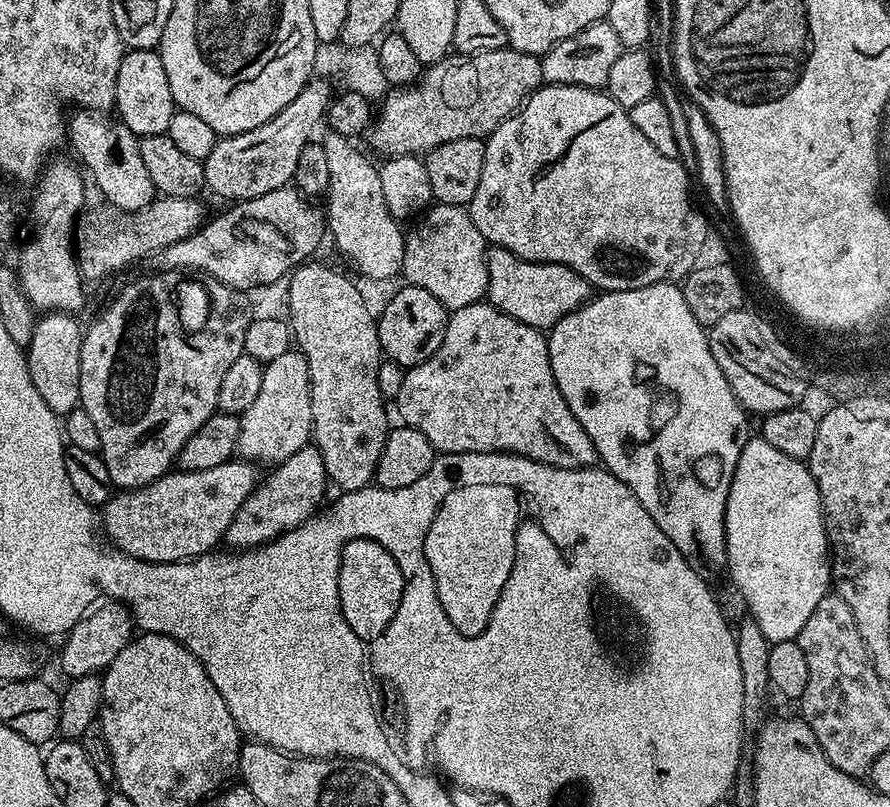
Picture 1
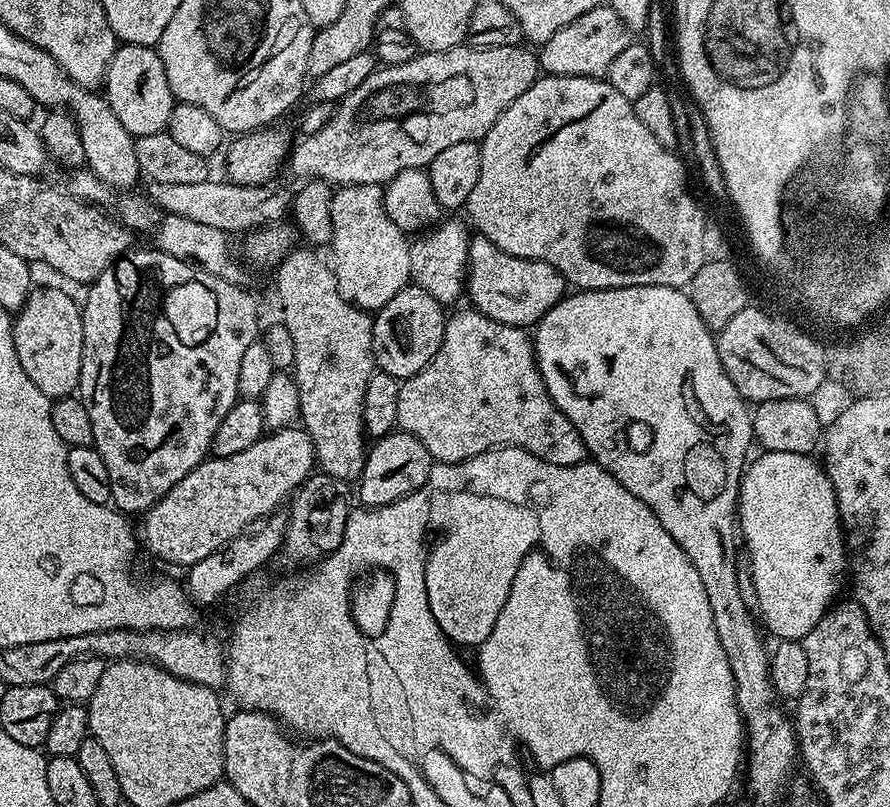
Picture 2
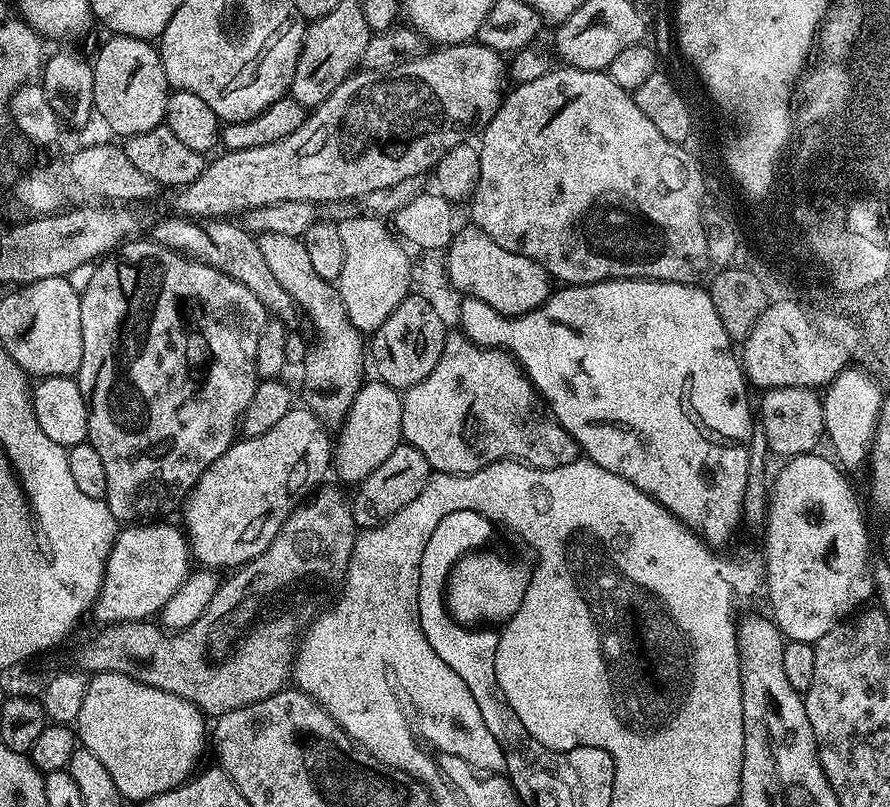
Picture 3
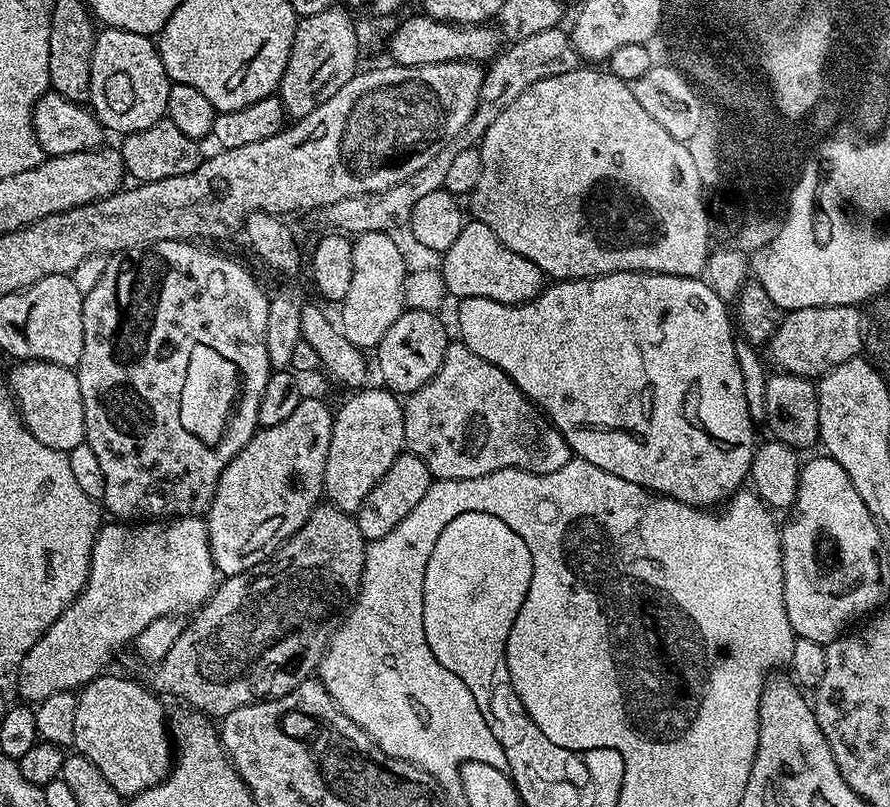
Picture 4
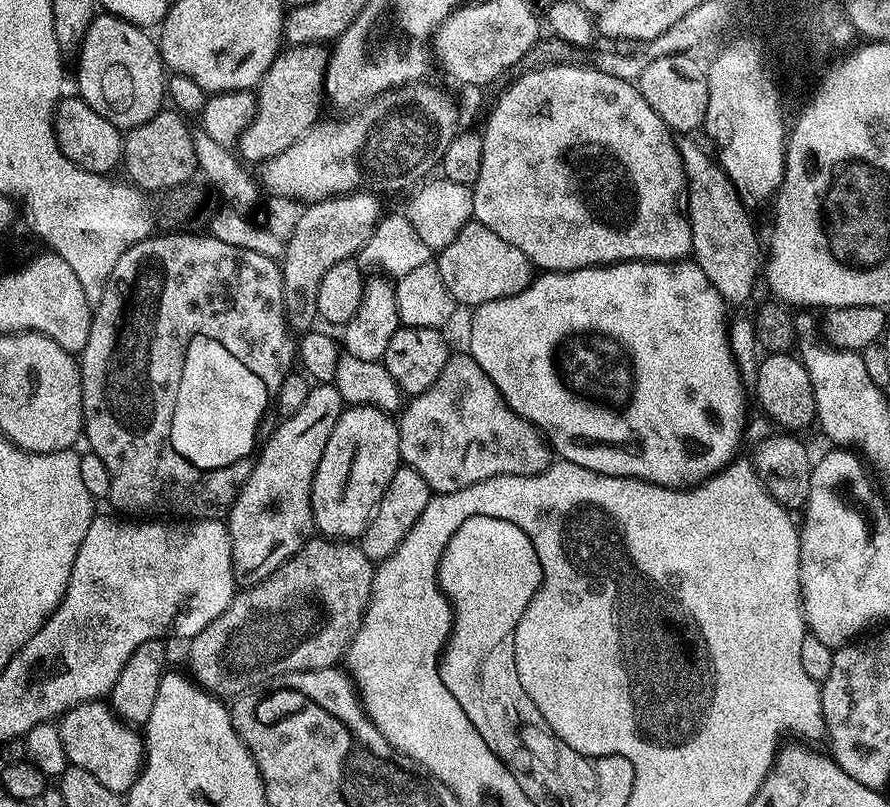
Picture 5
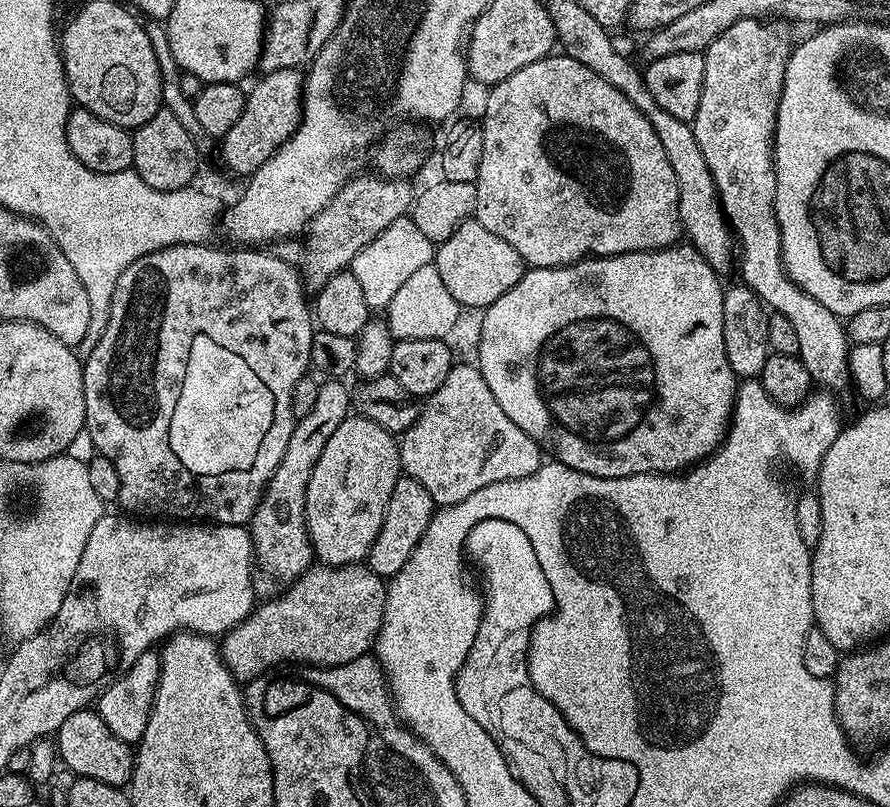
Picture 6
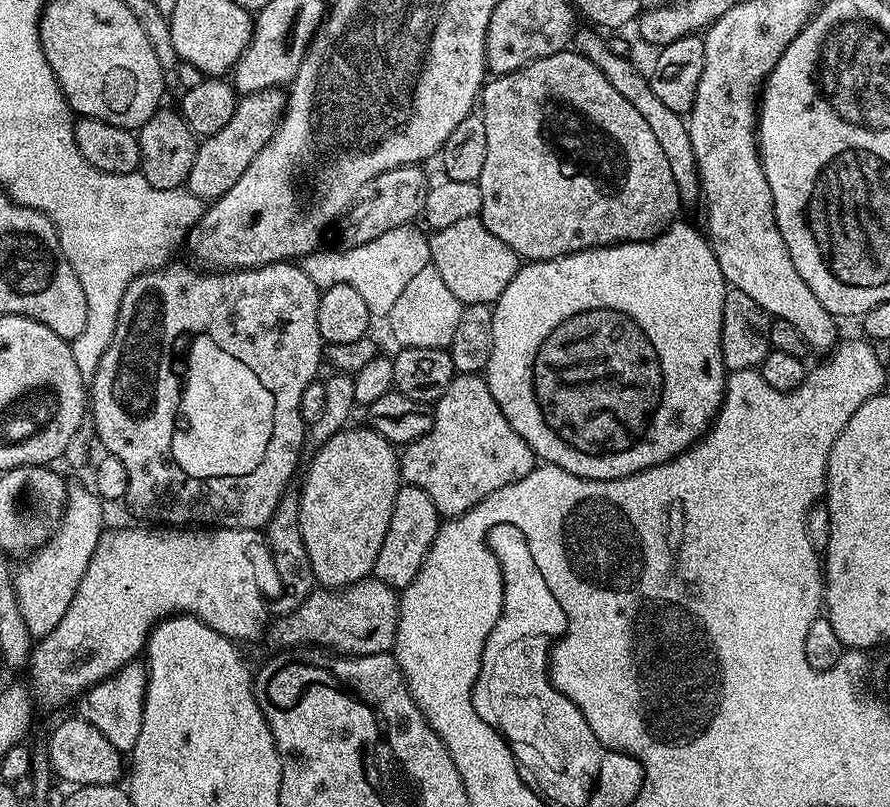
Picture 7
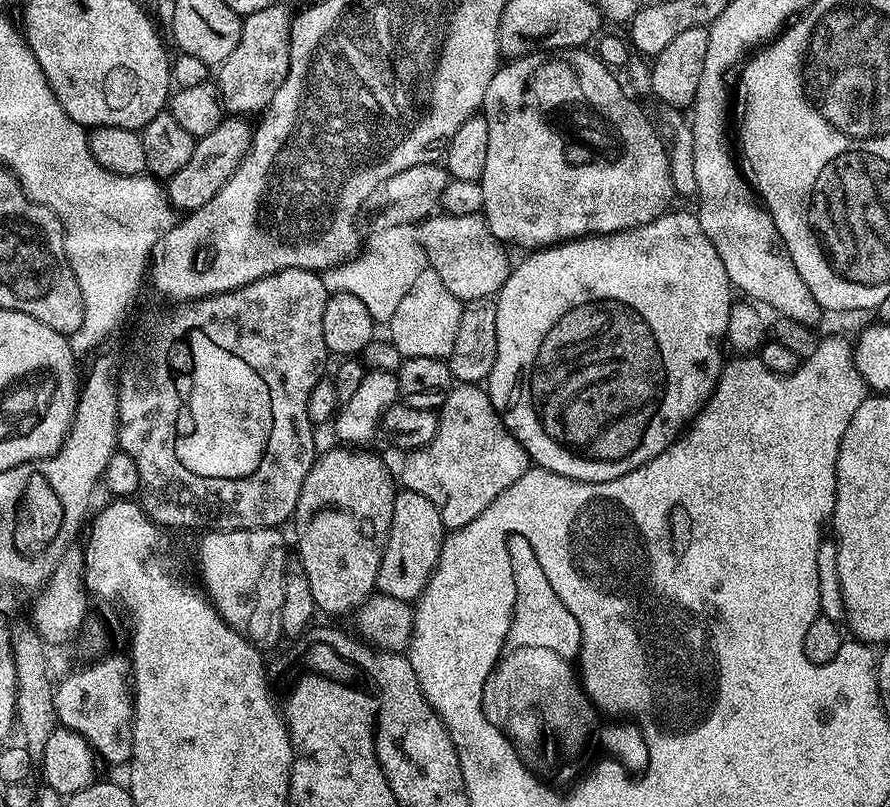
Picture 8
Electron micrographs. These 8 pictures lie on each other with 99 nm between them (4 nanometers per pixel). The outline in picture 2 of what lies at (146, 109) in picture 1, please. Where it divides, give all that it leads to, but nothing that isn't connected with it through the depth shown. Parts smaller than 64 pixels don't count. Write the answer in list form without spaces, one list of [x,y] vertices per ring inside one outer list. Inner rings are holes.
[[[121,43],[110,62],[107,74],[104,75],[102,92],[110,110],[118,114],[118,122],[126,126],[126,130],[133,138],[158,134],[167,129],[174,97],[170,90],[170,82],[166,82],[162,58],[155,47]]]

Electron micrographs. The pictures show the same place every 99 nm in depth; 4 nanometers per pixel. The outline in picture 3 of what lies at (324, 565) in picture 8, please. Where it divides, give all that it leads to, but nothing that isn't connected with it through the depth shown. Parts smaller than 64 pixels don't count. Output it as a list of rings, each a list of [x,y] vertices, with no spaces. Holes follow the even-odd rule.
[[[379,378],[369,379],[361,384],[338,432],[340,437],[334,440],[334,472],[345,480],[345,485],[359,485],[361,480],[374,474],[374,470],[402,443],[401,393]]]

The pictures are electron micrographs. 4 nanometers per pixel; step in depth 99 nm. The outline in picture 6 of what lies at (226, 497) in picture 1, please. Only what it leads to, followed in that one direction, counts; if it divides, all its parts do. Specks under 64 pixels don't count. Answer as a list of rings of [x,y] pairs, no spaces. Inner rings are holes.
[[[328,378],[320,384],[318,402],[314,402],[306,418],[296,420],[291,425],[290,435],[279,453],[280,465],[268,483],[264,485],[264,497],[250,521],[252,550],[255,563],[280,586],[294,583],[306,569],[313,567],[314,553],[306,530],[306,486],[314,466],[322,454],[322,446],[330,442],[330,434],[342,426],[353,407],[353,393],[340,378]]]

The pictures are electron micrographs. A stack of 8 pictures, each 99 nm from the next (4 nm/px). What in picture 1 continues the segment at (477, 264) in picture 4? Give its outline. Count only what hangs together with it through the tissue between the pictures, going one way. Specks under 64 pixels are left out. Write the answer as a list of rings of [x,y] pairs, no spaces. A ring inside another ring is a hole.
[[[489,247],[488,250],[488,294],[487,303],[499,312],[526,322],[541,330],[550,330],[574,310],[588,303],[590,286],[582,274],[561,264],[539,264],[533,260],[523,260],[510,250]]]

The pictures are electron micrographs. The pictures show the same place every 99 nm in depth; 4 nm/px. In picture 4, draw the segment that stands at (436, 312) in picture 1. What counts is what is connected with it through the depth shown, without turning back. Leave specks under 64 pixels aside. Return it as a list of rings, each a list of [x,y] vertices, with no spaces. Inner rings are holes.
[[[408,308],[396,319],[394,326],[386,330],[374,349],[380,376],[384,379],[381,380],[383,387],[397,394],[417,392],[430,382],[430,378],[434,378],[438,366],[442,366],[449,343],[450,337],[435,311]]]

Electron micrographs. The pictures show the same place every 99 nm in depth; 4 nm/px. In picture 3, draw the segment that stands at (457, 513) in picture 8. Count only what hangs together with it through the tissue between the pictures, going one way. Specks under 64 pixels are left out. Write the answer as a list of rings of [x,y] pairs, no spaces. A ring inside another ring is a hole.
[[[459,330],[444,337],[442,354],[434,370],[422,382],[407,389],[402,396],[402,437],[422,450],[433,473],[469,476],[496,460],[509,458],[529,464],[531,468],[557,468],[581,459],[580,445],[562,427],[546,407],[536,387],[511,352],[503,348],[476,344]]]

